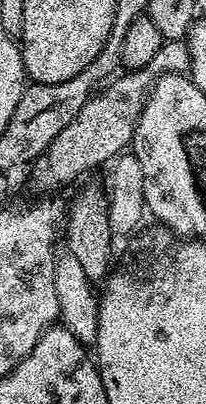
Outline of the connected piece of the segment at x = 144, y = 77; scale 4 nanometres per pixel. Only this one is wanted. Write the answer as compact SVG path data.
M185 40L168 41L156 51L156 59L152 59L146 69L131 69L115 76L88 103L84 103L84 107L80 107L80 115L76 115L76 119L72 119L72 123L68 123L68 127L64 127L64 131L60 131L60 135L56 135L56 139L52 139L49 147L29 166L31 187L39 189L42 195L53 194L50 193L53 189L76 180L85 169L94 169L105 161L113 162L119 154L129 150L151 85L163 73L186 73L189 68L190 48Z

